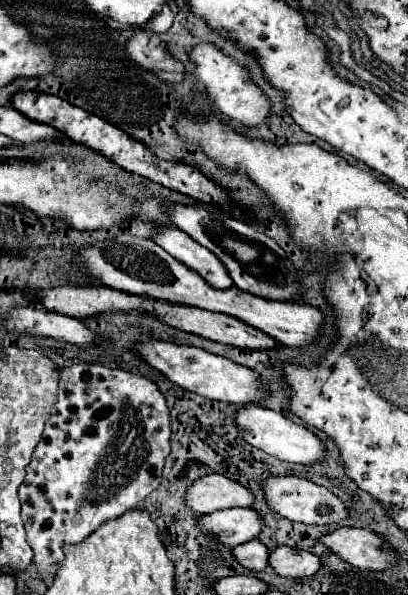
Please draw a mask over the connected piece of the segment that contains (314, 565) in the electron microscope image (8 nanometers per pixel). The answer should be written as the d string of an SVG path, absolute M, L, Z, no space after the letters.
M279 546L269 554L269 566L285 578L305 578L315 576L321 570L319 556L299 550L299 548L287 548Z

